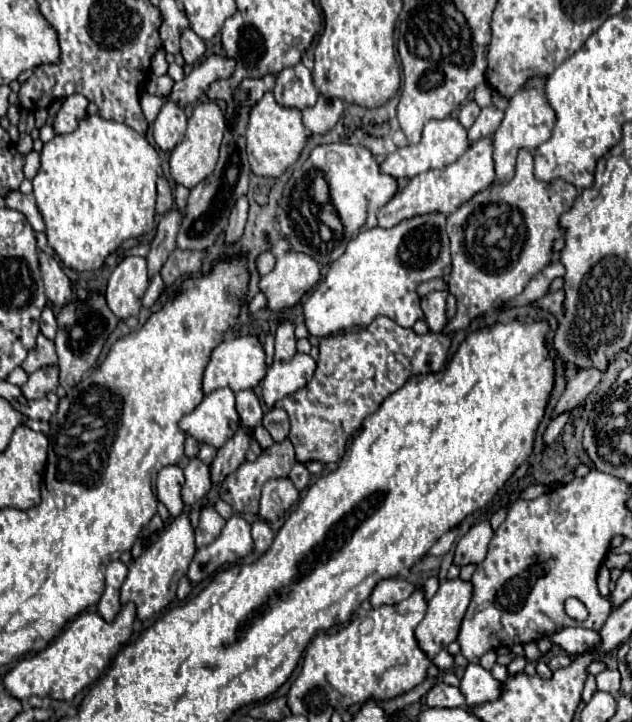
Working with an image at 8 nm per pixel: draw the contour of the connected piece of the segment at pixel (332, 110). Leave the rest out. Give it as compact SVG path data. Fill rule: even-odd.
M320 96L314 106L302 110L302 120L310 134L326 134L336 126L342 110L344 104L340 100L326 100Z

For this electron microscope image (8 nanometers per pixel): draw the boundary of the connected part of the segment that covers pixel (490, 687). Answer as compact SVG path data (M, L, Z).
M468 664L462 680L460 690L466 696L466 704L484 704L488 700L496 700L500 696L500 682L492 678L490 672L486 672L480 664Z

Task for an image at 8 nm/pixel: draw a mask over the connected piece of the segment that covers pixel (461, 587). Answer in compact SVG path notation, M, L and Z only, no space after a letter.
M456 578L456 580L442 582L438 592L434 594L434 598L428 602L426 616L416 628L416 640L418 640L420 650L430 658L430 668L426 672L430 678L436 678L440 674L440 668L434 664L434 656L442 648L446 648L450 642L456 640L460 624L462 624L462 618L464 618L464 614L468 610L468 604L470 604L470 598L472 598L472 584L470 582L462 582L460 578Z

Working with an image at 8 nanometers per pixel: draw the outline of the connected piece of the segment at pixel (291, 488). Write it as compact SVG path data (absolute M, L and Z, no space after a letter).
M274 478L264 484L260 498L260 518L274 522L298 500L298 490L288 478Z

